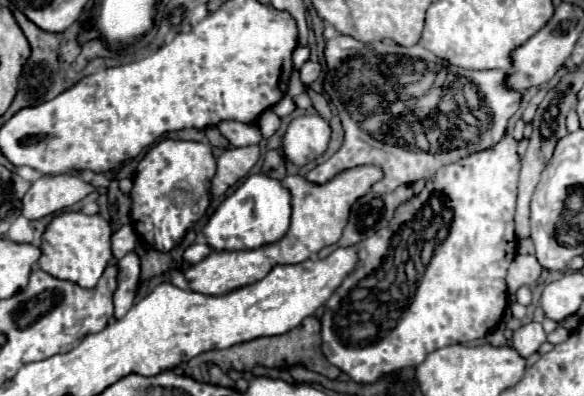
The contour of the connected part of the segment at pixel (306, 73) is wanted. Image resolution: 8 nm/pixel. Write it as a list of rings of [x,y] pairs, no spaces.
[[[307,61],[301,67],[301,81],[305,85],[311,85],[313,81],[317,81],[317,77],[321,75],[321,63],[319,61]]]

